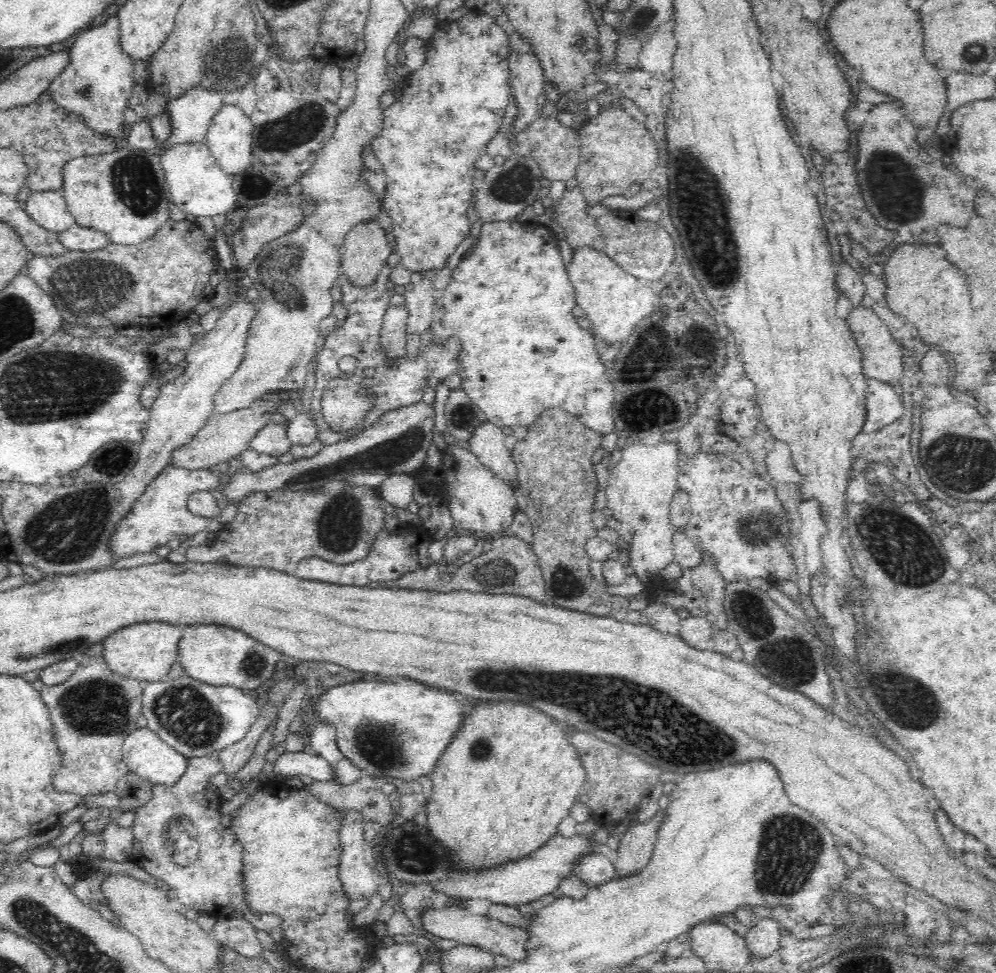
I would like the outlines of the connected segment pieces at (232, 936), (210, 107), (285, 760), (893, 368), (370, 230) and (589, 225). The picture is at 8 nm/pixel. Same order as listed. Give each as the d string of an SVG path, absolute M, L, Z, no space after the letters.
M224 918L216 922L211 935L219 944L228 945L240 955L255 957L263 950L255 932L255 927L245 918Z
M195 87L178 100L168 101L165 112L171 122L170 136L162 151L182 144L202 144L210 121L222 108L224 94Z
M285 751L277 758L273 775L285 780L298 777L308 777L320 782L337 780L336 769L322 755L311 755L304 751Z
M862 306L854 307L850 317L846 320L849 330L853 333L854 341L857 343L862 355L862 369L864 377L878 380L878 382L889 384L899 392L902 379L908 375L902 360L902 351L895 339L891 336L889 329L871 309Z
M377 220L362 222L346 237L342 256L343 274L356 288L374 286L380 270L394 252L386 239L386 231Z
M578 186L565 190L555 206L556 224L560 226L563 236L573 249L590 247L598 252L605 250L605 240L594 218L586 213L588 204Z

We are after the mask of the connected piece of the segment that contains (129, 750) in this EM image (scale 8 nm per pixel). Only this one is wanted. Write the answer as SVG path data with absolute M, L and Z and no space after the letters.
M147 726L126 736L121 751L129 772L148 780L153 786L177 784L187 767L187 757Z

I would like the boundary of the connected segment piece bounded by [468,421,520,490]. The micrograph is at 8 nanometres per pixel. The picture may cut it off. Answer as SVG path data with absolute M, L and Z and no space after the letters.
M487 421L478 427L474 437L468 441L469 450L484 466L505 480L512 490L520 490L513 486L514 483L518 483L517 468L511 457L511 450L504 443L506 436L502 432L502 426Z

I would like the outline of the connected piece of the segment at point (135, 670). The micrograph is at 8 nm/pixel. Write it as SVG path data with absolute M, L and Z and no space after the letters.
M158 621L131 624L103 640L102 654L108 668L120 676L135 678L144 683L162 681L167 678L172 664L176 664L180 640L186 627L183 624L173 625Z

